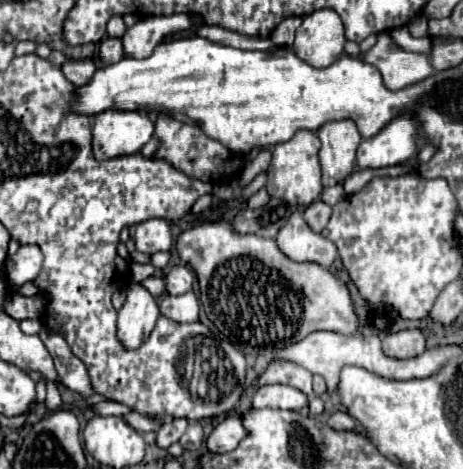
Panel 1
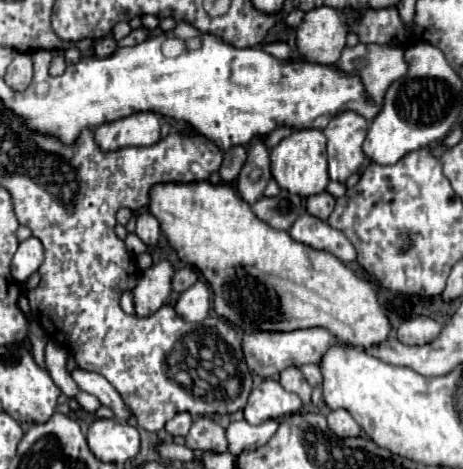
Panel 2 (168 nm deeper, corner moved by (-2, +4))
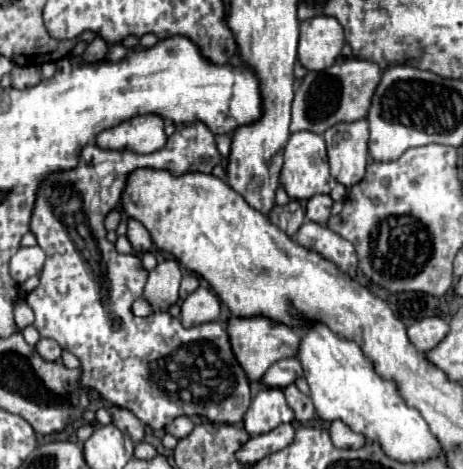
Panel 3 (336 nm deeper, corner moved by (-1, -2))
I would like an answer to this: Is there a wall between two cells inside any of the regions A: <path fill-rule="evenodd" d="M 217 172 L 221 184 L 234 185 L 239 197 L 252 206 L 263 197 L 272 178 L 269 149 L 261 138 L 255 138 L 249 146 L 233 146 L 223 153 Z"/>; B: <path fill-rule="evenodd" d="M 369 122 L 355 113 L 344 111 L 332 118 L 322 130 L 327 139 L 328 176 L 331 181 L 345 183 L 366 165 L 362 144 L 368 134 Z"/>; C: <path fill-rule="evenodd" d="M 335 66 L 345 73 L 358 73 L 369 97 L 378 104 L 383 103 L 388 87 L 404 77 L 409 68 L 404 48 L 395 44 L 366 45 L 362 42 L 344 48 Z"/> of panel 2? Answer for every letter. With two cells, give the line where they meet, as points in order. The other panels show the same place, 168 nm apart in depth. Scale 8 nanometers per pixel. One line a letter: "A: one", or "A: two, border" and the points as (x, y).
A: two, border (247, 146), (245, 162), (234, 179), (234, 184)
B: one
C: one

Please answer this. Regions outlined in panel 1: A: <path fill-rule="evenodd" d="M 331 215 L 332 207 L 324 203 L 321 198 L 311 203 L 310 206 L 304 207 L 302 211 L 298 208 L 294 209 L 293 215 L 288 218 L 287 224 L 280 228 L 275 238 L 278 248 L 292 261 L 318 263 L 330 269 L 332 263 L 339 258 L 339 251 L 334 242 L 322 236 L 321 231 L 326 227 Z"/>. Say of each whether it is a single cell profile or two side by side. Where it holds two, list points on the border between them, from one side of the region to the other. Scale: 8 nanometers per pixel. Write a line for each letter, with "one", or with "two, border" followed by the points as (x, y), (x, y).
A: two, border (302, 211), (303, 220), (315, 232), (320, 234)

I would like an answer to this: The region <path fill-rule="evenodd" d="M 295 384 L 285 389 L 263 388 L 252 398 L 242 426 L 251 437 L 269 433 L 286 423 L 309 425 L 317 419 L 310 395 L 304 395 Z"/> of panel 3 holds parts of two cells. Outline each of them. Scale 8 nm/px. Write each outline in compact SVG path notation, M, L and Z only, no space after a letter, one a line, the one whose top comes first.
M289 384L282 389L284 391L287 404L294 413L294 420L297 425L313 423L311 419L317 419L316 409L310 395L304 395L295 384Z
M263 388L252 398L242 426L251 437L256 437L286 423L295 423L295 420L284 391L278 388Z

